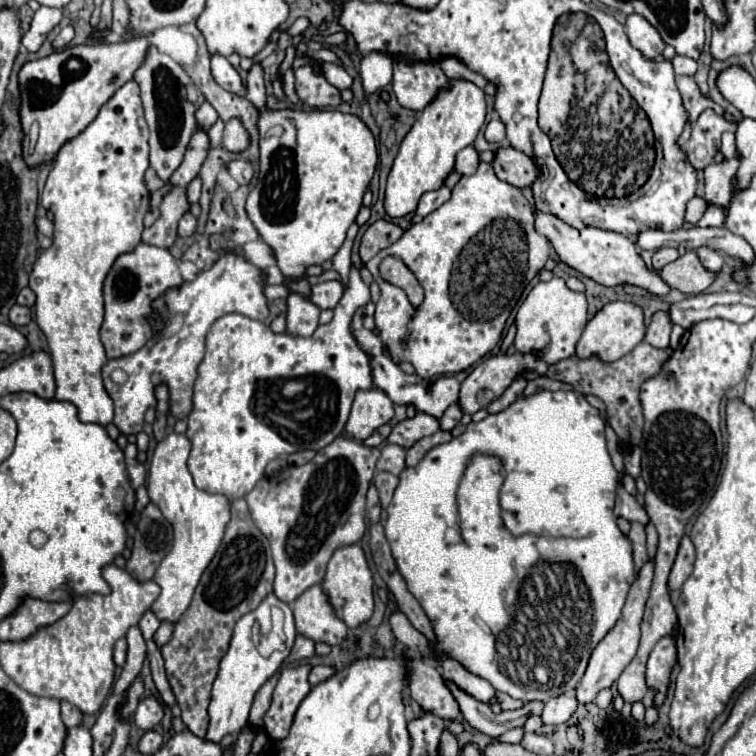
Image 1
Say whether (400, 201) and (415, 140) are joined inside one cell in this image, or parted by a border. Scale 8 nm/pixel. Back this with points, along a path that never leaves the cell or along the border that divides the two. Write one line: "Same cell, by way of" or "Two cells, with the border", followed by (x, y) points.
Same cell, by way of (398, 199), (405, 190), (410, 165)

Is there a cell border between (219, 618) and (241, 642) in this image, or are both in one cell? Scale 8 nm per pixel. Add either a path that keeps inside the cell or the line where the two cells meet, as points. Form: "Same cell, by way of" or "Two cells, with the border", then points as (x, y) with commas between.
Two cells, with the border (212, 688), (217, 679), (221, 660), (227, 653), (227, 650), (229, 650), (237, 620), (245, 614), (255, 611), (267, 597), (267, 594), (270, 593)

